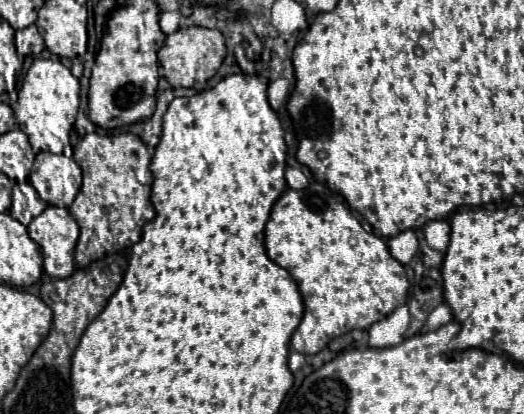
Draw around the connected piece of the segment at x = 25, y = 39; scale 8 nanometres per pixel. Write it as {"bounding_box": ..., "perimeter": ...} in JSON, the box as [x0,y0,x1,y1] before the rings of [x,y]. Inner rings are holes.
{"bounding_box":[16,25,44,57],"perimeter":[[[36,25],[16,31],[16,49],[18,49],[18,55],[22,55],[22,57],[26,57],[26,55],[38,57],[42,53],[44,39],[40,37]]]}

